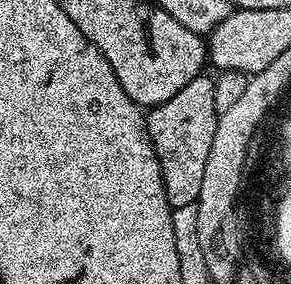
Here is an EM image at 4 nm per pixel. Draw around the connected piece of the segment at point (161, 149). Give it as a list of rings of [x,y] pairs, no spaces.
[[[204,73],[197,76],[189,81],[189,85],[185,85],[185,89],[169,97],[169,101],[146,112],[147,132],[161,165],[165,197],[172,209],[195,203],[201,193],[201,180],[219,120],[219,111],[213,105],[215,79],[209,75]]]

